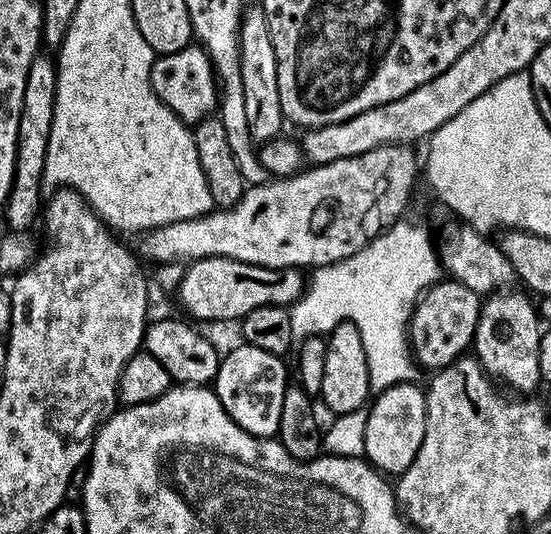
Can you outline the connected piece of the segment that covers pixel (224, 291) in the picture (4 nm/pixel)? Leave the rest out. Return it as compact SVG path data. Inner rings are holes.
M208 256L192 261L182 271L181 283L177 285L175 295L181 299L182 306L194 316L194 321L237 322L241 317L251 314L251 310L259 310L259 306L291 306L300 298L306 287L307 280L300 268L268 268L222 256Z

